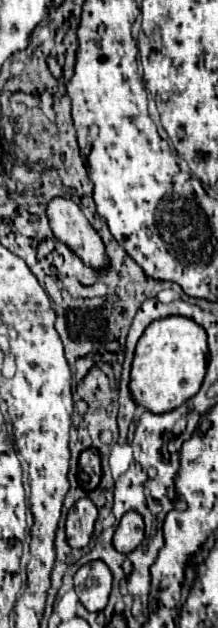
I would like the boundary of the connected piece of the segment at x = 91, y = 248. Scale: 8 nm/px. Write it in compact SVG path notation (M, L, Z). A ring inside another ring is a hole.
M56 197L48 203L46 214L54 237L66 243L84 263L94 269L108 265L102 239L90 227L90 223L74 201Z

